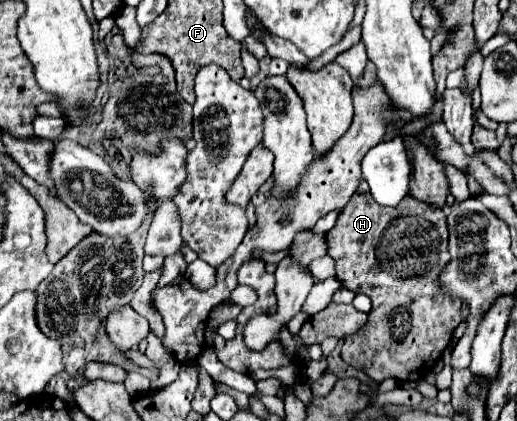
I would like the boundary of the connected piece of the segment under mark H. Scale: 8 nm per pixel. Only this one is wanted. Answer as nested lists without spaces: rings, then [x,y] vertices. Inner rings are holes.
[[[363,180],[357,192],[351,196],[349,204],[339,214],[335,228],[327,234],[327,240],[329,256],[337,260],[337,280],[353,292],[367,294],[373,302],[373,310],[369,312],[367,324],[353,336],[345,338],[341,358],[349,366],[365,372],[375,382],[383,382],[387,378],[395,378],[397,382],[423,380],[435,368],[443,350],[451,342],[453,330],[463,322],[461,298],[453,300],[447,294],[441,294],[437,286],[439,272],[445,268],[443,264],[449,264],[449,230],[443,210],[437,210],[421,200],[413,200],[411,196],[407,196],[397,208],[381,208],[373,200],[373,196],[369,196],[369,186]],[[413,278],[425,280],[419,282],[419,288],[423,288],[425,284],[425,300],[409,300],[409,288],[411,292],[413,288],[417,288],[417,282],[413,282]]]

